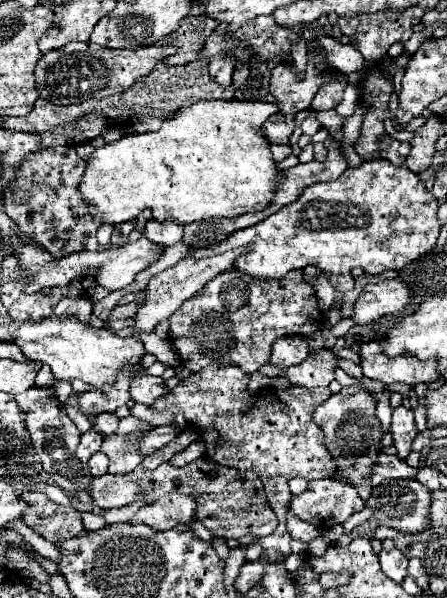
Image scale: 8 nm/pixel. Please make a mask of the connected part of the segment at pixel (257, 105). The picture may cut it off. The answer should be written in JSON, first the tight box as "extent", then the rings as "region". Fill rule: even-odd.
{"extent":[81,100,285,224],"region":[[[201,100],[201,102],[195,102],[193,106],[187,106],[185,110],[181,110],[181,114],[177,114],[177,118],[169,118],[169,122],[163,122],[161,124],[161,130],[159,132],[153,132],[153,134],[129,134],[117,142],[111,142],[111,144],[105,144],[101,148],[97,148],[93,152],[93,158],[87,160],[87,168],[85,168],[85,176],[81,180],[81,194],[83,198],[91,204],[89,206],[89,212],[101,220],[101,222],[109,222],[109,224],[119,224],[119,222],[125,222],[125,220],[135,220],[137,214],[145,208],[151,210],[153,218],[157,222],[175,222],[175,224],[189,224],[189,222],[195,222],[195,220],[205,220],[205,218],[223,218],[223,216],[241,216],[241,214],[247,214],[247,212],[261,212],[265,210],[271,202],[273,202],[273,196],[275,196],[275,190],[277,190],[277,184],[285,178],[285,172],[277,168],[277,162],[269,150],[269,140],[261,134],[261,126],[263,122],[277,114],[279,112],[279,106],[277,104],[271,104],[271,102],[239,102],[239,100]]]}

